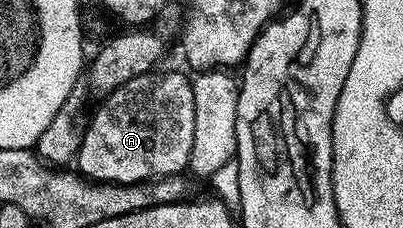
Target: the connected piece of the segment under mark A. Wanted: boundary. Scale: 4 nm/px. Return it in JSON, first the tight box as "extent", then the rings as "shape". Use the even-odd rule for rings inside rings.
{"extent":[76,73,198,186],"shape":[[[150,73],[137,77],[114,89],[103,101],[100,109],[91,116],[89,125],[84,131],[88,141],[85,151],[81,150],[76,157],[77,172],[94,183],[105,183],[107,186],[136,185],[150,183],[155,179],[170,179],[173,173],[185,170],[190,163],[194,134],[198,128],[194,124],[194,93],[191,78],[182,73],[168,73],[157,79]]]}

